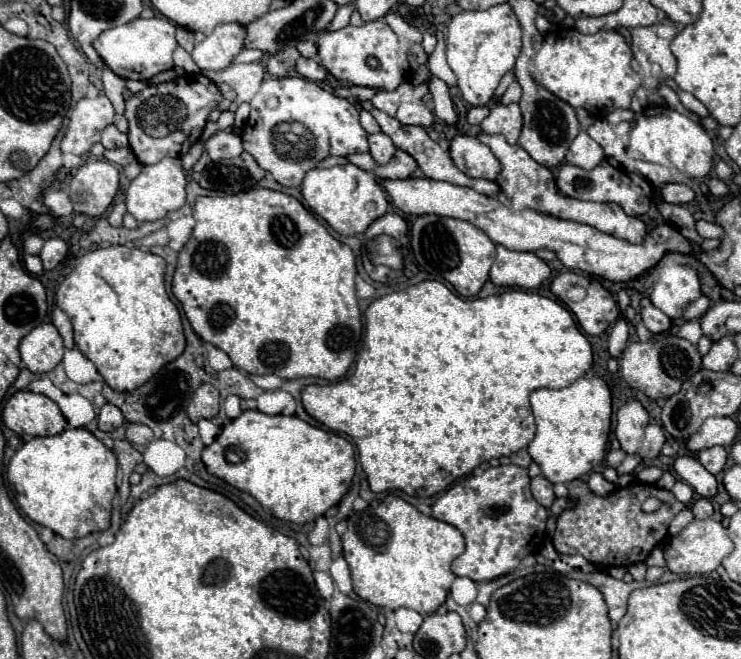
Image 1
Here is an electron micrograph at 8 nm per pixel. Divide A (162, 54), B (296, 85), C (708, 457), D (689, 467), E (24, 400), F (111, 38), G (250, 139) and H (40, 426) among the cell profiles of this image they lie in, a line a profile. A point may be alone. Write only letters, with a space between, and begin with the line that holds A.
A F
B G
C
D
E H

